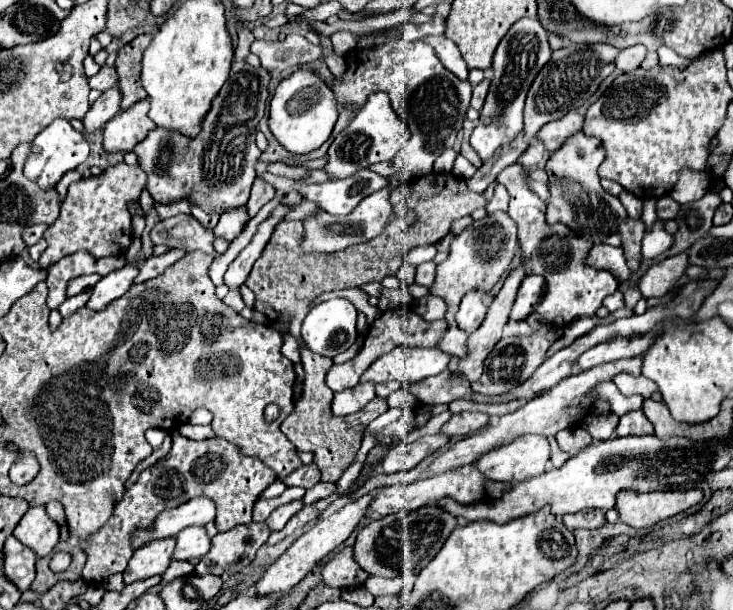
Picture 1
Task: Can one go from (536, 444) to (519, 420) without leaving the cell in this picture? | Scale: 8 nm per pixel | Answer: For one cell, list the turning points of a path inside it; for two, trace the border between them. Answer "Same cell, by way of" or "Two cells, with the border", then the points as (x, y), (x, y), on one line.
Two cells, with the border (474, 464), (482, 455), (487, 455), (490, 451), (498, 449), (498, 447), (512, 443), (519, 436), (534, 434), (543, 435), (548, 438)

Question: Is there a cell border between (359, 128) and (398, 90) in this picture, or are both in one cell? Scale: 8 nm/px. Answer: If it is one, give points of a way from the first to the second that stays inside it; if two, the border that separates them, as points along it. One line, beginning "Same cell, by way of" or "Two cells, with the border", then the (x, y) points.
Two cells, with the border (355, 111), (360, 110), (366, 104), (370, 95), (379, 92), (387, 93), (390, 98), (390, 105), (398, 114), (398, 117), (406, 124), (410, 135)

